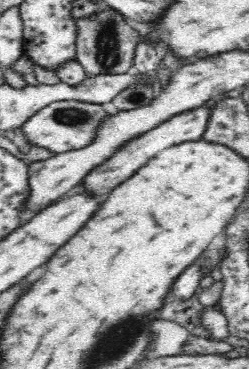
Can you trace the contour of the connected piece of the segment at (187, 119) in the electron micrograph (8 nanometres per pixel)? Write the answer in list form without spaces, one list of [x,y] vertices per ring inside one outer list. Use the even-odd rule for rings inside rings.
[[[201,107],[197,111],[187,111],[183,115],[177,115],[173,117],[171,121],[155,127],[155,131],[147,133],[147,135],[141,135],[141,139],[135,139],[131,141],[129,145],[125,145],[121,151],[117,151],[107,163],[103,163],[99,169],[95,169],[83,183],[85,191],[91,191],[95,195],[105,195],[115,189],[117,185],[121,185],[125,179],[129,179],[131,175],[135,175],[135,171],[139,171],[149,159],[153,159],[157,153],[163,153],[171,147],[177,147],[181,143],[189,143],[189,141],[199,141],[205,137],[205,131],[207,131],[207,123],[209,123],[209,111],[207,107]]]

